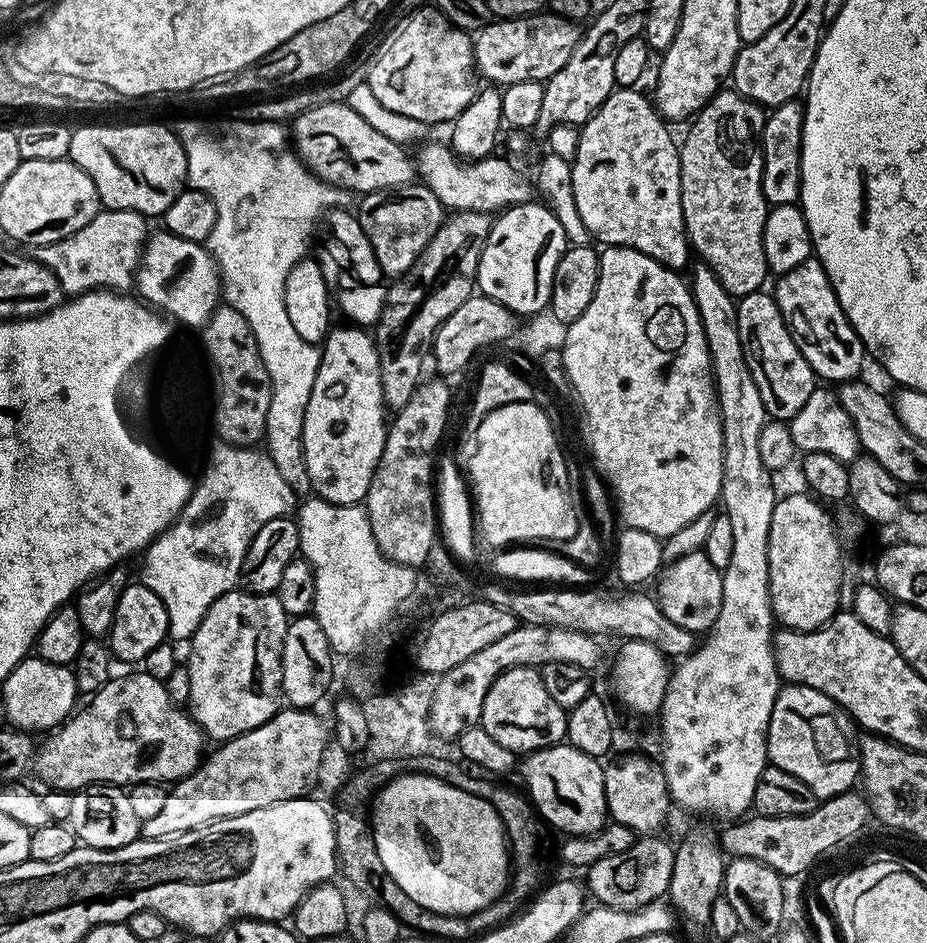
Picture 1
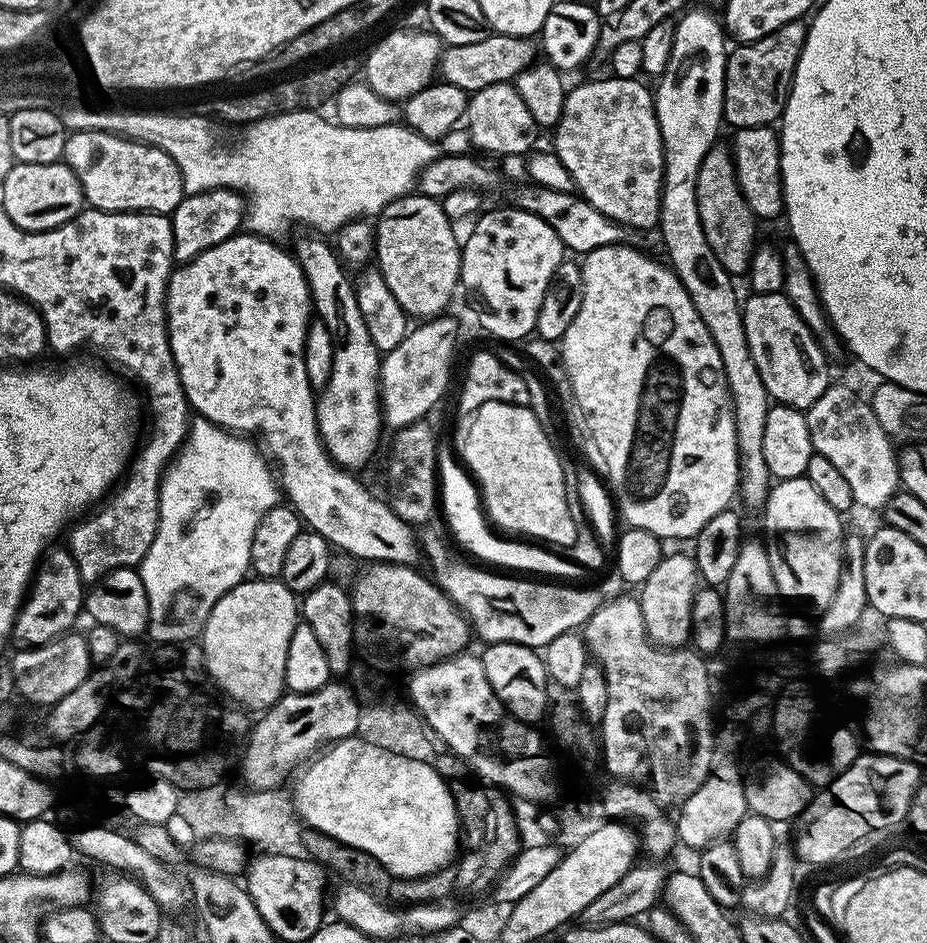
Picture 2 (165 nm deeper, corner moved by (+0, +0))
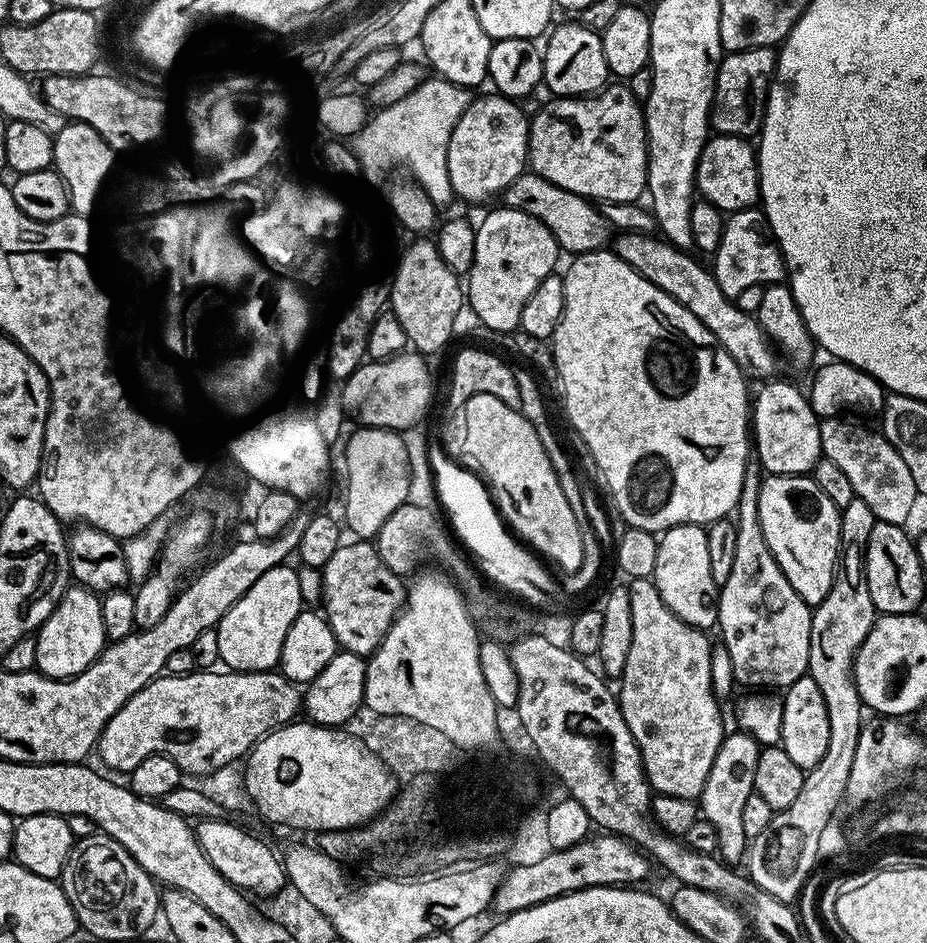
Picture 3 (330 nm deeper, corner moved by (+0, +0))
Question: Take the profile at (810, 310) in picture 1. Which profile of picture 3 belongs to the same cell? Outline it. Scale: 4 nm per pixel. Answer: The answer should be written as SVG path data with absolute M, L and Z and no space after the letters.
M759 207L743 208L725 219L722 242L714 254L714 260L714 275L718 286L722 286L722 294L733 298L742 294L742 290L746 290L746 286L751 284L771 286L787 279L784 256L780 253L766 214Z

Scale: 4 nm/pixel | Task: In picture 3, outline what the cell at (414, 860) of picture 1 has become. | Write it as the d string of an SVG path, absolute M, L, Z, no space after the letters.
M311 722L285 724L264 736L252 747L242 768L244 791L272 824L285 824L302 831L337 832L339 828L358 828L375 819L392 803L398 793L398 780L374 753L343 727L326 728Z

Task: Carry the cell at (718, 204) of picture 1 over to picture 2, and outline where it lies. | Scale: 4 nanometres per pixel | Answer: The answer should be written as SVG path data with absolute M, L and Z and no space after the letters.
M713 146L709 150L706 158L702 158L702 166L698 170L698 218L702 218L702 230L706 234L706 242L710 242L710 250L714 250L714 258L722 262L722 266L733 278L740 278L747 273L758 244L758 217L750 210L738 186L731 151L727 147L720 147Z

